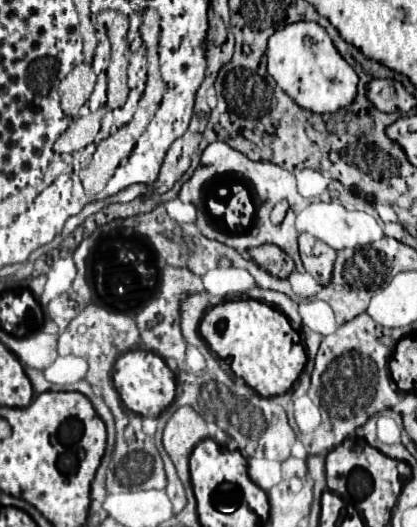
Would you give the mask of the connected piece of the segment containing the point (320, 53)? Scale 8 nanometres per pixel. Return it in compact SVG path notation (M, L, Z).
M299 21L275 33L267 47L267 71L299 107L313 113L335 113L357 97L359 77L355 69L339 55L327 31L317 23Z

